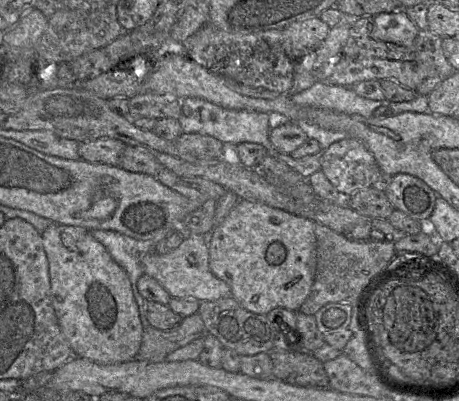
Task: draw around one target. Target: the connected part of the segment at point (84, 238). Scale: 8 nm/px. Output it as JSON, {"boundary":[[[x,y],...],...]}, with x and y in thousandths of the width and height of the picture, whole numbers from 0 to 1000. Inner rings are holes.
{"boundary":[[[111,559],[89,586],[107,656],[115,766],[159,888],[216,908],[292,898],[312,813],[272,673],[185,569]]]}

